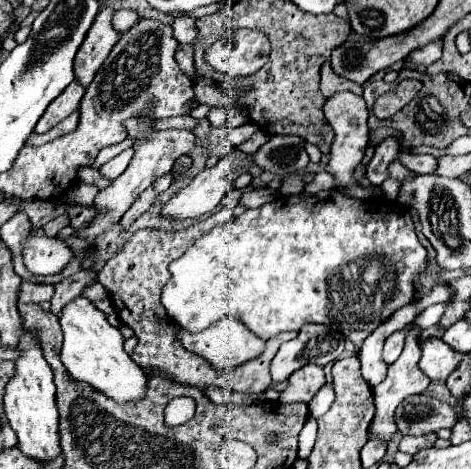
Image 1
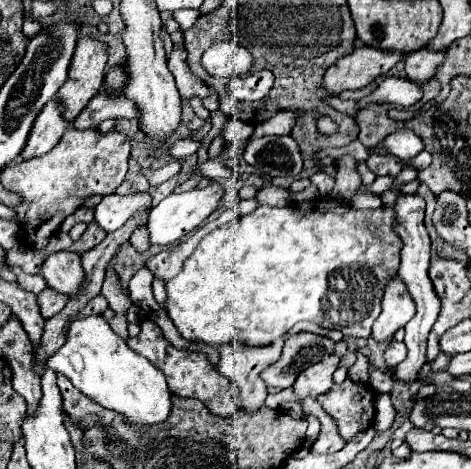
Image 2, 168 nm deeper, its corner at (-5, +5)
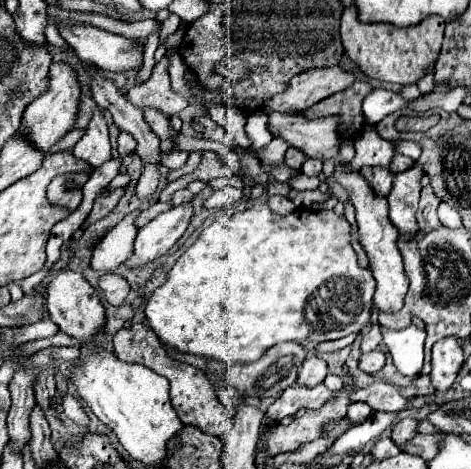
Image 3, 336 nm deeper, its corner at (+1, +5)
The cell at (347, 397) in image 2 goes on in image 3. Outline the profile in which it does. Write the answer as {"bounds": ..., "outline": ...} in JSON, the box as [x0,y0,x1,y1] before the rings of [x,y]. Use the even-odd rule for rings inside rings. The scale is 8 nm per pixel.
{"bounds":[266,384,336,422],"outline":[[[292,384],[290,388],[286,388],[282,392],[280,398],[276,398],[268,406],[266,416],[272,418],[272,420],[276,420],[276,422],[280,422],[284,416],[296,414],[300,408],[318,410],[320,406],[324,406],[332,398],[336,398],[336,392],[328,390],[324,384],[318,384],[316,388],[304,388],[304,386]]]}

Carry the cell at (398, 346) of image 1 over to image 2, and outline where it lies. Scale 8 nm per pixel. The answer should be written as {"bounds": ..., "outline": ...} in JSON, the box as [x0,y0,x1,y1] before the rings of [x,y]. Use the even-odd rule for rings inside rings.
{"bounds":[384,340,406,368],"outline":[[[392,340],[390,346],[388,346],[386,352],[384,352],[384,360],[386,360],[388,368],[398,366],[404,358],[406,358],[406,346],[404,346],[404,342],[396,342],[396,340]]]}

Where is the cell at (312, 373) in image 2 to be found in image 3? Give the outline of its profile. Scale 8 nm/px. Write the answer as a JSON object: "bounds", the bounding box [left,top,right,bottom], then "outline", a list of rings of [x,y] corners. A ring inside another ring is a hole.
{"bounds":[296,356,328,388],"outline":[[[310,356],[310,358],[306,358],[302,362],[302,368],[298,372],[298,380],[296,382],[300,386],[314,388],[314,386],[324,382],[326,374],[328,374],[328,364],[322,358],[318,358],[318,356]]]}

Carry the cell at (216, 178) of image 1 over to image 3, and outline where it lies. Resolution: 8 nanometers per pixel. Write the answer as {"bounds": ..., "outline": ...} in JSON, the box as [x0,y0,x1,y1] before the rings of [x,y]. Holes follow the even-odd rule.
{"bounds":[124,202,194,268],"outline":[[[192,202],[172,206],[166,212],[158,214],[152,222],[148,222],[144,228],[138,230],[134,242],[134,258],[126,260],[124,264],[128,268],[136,268],[166,254],[186,232],[192,214],[194,214]]]}

